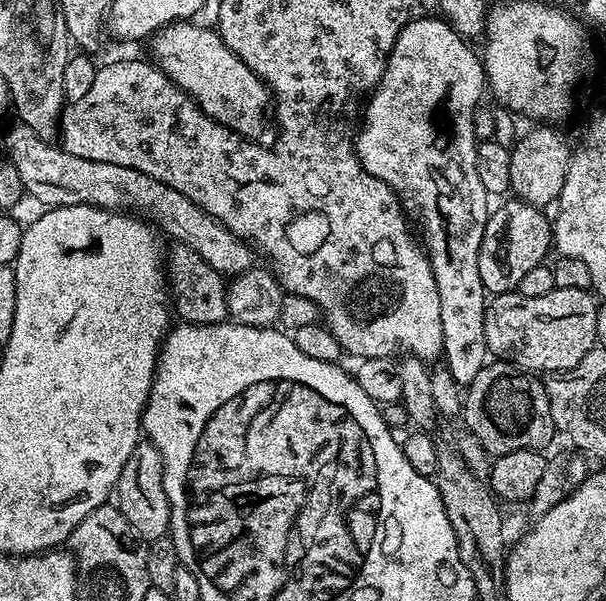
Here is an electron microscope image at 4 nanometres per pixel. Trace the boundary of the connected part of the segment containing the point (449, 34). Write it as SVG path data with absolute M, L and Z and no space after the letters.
M427 17L425 19L413 19L398 34L396 45L392 47L392 53L386 62L386 69L382 74L382 80L378 86L373 88L369 96L370 105L364 109L364 123L366 119L366 128L356 137L356 150L358 159L361 160L362 166L370 175L387 183L398 194L398 199L402 202L407 216L418 218L418 223L422 226L421 238L424 240L424 250L430 256L430 268L436 277L436 285L440 293L440 321L444 329L444 341L442 342L442 355L446 363L445 370L452 373L452 377L459 385L468 385L476 381L476 373L484 369L488 362L488 352L486 349L486 338L484 337L484 321L486 320L486 308L488 306L488 292L484 289L484 281L480 281L480 241L484 237L486 220L488 218L488 196L484 189L484 184L480 181L480 169L476 169L476 153L480 140L474 132L474 114L478 111L482 99L482 87L487 86L486 68L483 60L470 47L463 36L459 35L445 19L441 17Z

